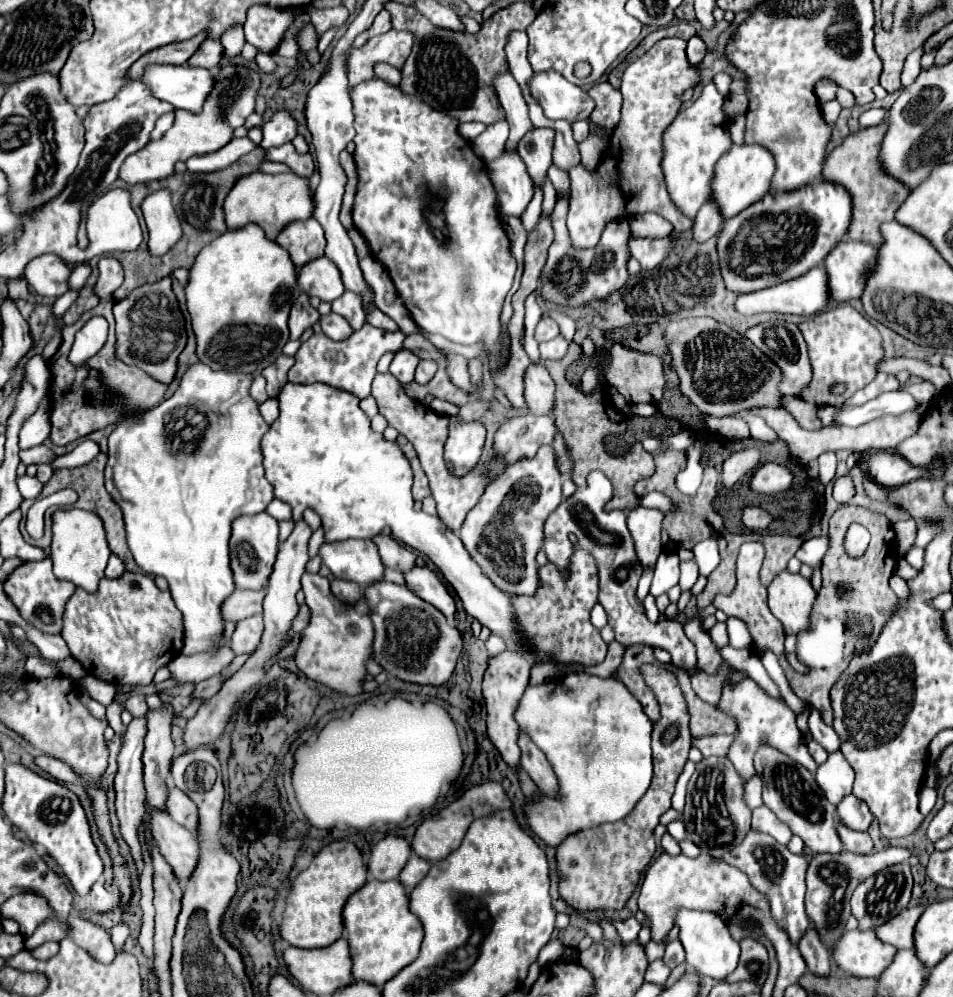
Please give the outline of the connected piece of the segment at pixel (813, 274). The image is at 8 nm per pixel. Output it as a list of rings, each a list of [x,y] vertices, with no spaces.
[[[816,267],[812,271],[808,271],[804,277],[780,283],[776,287],[768,287],[756,293],[746,293],[740,295],[736,301],[736,309],[742,315],[754,315],[754,313],[764,313],[764,311],[776,311],[776,313],[794,313],[794,315],[816,315],[820,311],[824,311],[830,305],[830,287],[828,287],[828,273],[826,267]]]

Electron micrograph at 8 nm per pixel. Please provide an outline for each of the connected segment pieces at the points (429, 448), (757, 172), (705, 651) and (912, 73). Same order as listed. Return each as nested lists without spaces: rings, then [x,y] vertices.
[[[390,373],[386,375],[376,375],[374,383],[372,383],[372,395],[374,399],[378,401],[378,407],[380,407],[380,415],[388,421],[390,427],[394,427],[400,435],[404,435],[416,449],[418,453],[418,459],[422,463],[422,469],[424,473],[428,475],[428,481],[430,481],[430,489],[432,489],[432,497],[436,499],[436,507],[438,507],[438,515],[440,519],[454,531],[458,533],[464,519],[466,519],[466,513],[478,503],[478,499],[482,497],[482,493],[486,491],[486,487],[494,481],[494,477],[498,477],[508,465],[502,465],[504,461],[498,459],[498,455],[494,457],[494,449],[488,451],[486,455],[486,461],[478,463],[470,473],[462,475],[462,477],[456,477],[454,473],[450,473],[450,469],[446,467],[446,461],[444,461],[444,443],[446,443],[446,423],[448,419],[442,417],[442,415],[436,415],[430,407],[426,407],[424,403],[420,401],[414,401],[410,399],[400,381],[396,381]]]
[[[732,145],[728,155],[724,155],[716,165],[716,177],[712,185],[712,199],[718,201],[720,211],[726,217],[734,217],[752,203],[760,201],[770,191],[772,177],[776,173],[776,161],[772,153],[762,145]]]
[[[694,617],[690,621],[684,623],[684,633],[688,635],[688,639],[696,645],[698,649],[698,667],[708,673],[708,675],[716,675],[718,669],[726,663],[724,657],[720,655],[720,647],[712,641],[710,633],[702,629],[702,619]]]
[[[920,47],[920,51],[914,51],[914,53],[906,59],[906,65],[904,65],[904,71],[902,71],[902,83],[904,83],[904,85],[910,85],[910,83],[918,77],[922,55],[924,55],[924,49]]]

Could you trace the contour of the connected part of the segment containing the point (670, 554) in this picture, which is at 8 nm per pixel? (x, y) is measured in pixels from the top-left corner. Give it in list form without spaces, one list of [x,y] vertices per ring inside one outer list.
[[[662,551],[656,565],[654,565],[654,579],[652,579],[652,587],[650,593],[654,597],[666,593],[670,587],[674,587],[678,583],[680,577],[680,559],[674,551]]]

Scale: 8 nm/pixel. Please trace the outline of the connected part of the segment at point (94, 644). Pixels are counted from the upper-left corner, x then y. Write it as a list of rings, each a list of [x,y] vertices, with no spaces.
[[[126,571],[118,579],[104,577],[96,593],[76,589],[66,603],[62,639],[66,641],[72,657],[82,663],[88,675],[94,675],[112,685],[150,685],[154,673],[168,665],[182,651],[182,613],[176,609],[170,591],[160,591],[154,581],[144,573]]]

